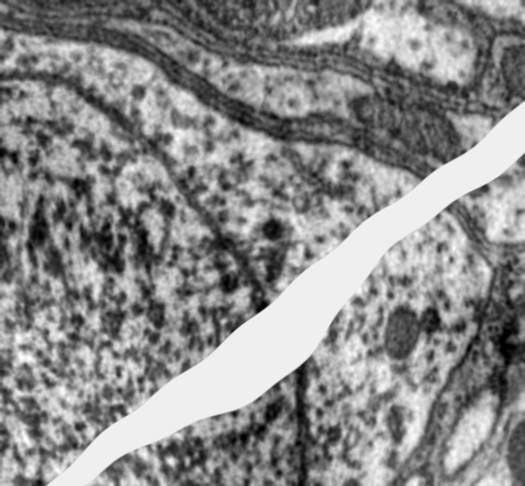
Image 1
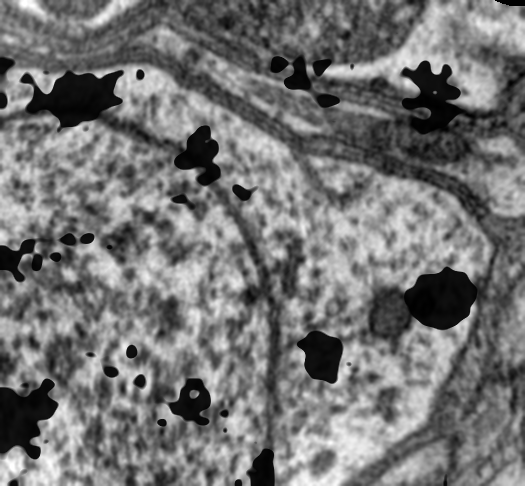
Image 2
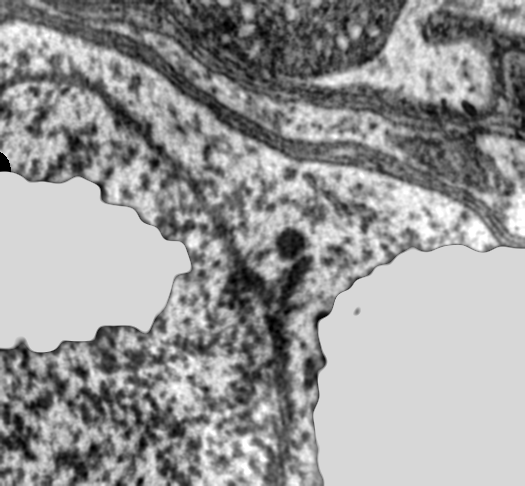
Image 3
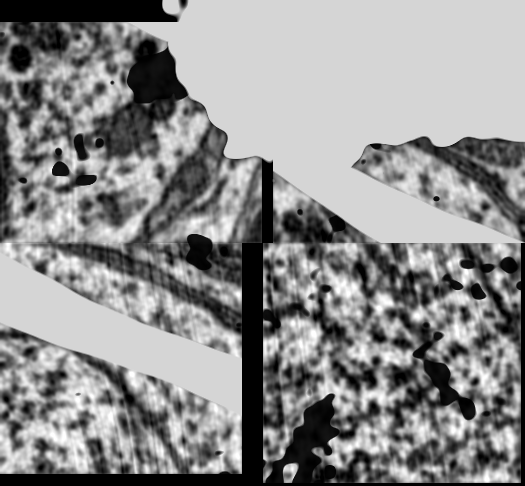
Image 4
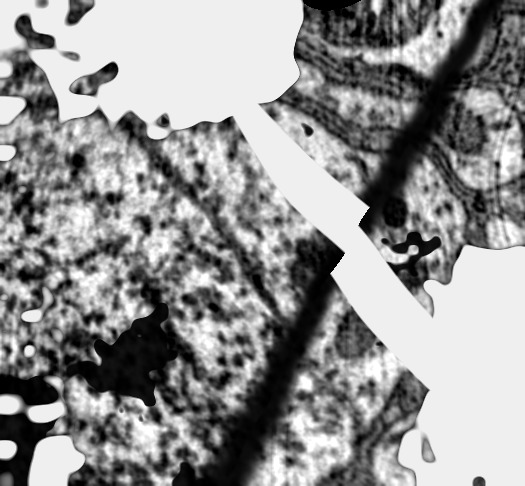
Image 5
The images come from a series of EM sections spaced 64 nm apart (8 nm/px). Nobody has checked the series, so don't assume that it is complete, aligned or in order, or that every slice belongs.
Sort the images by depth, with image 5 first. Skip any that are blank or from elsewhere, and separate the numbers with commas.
5, 4, 3, 1, 2

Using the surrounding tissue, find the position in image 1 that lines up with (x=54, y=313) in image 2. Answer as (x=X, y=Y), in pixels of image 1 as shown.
(x=45, y=326)

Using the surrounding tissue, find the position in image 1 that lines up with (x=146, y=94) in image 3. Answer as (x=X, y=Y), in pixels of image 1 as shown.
(x=133, y=83)

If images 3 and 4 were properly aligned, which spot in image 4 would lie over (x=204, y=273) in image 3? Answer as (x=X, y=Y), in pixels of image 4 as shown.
(x=465, y=297)

